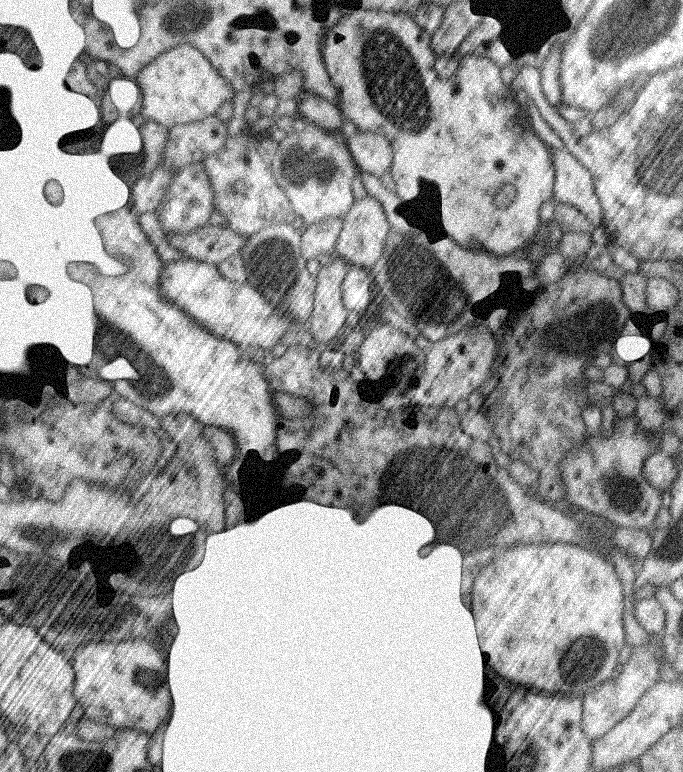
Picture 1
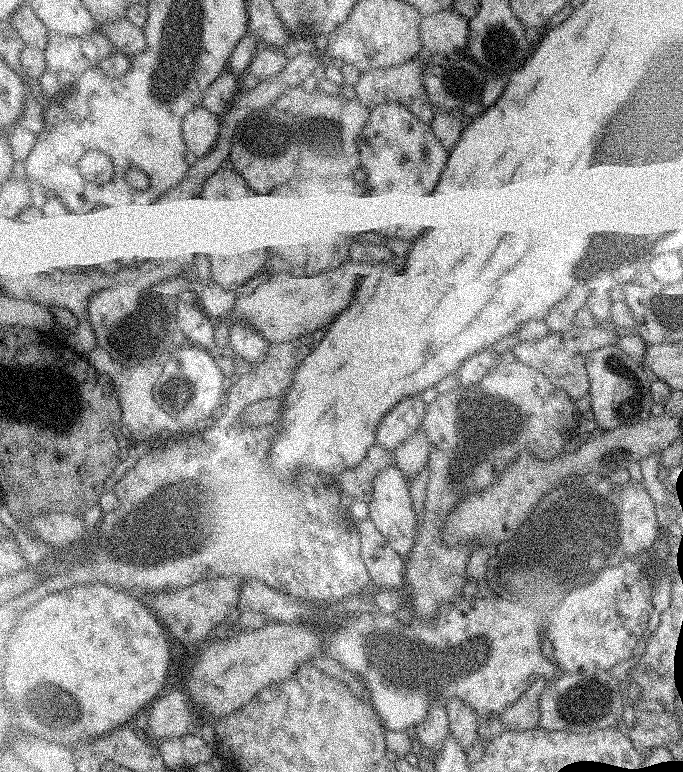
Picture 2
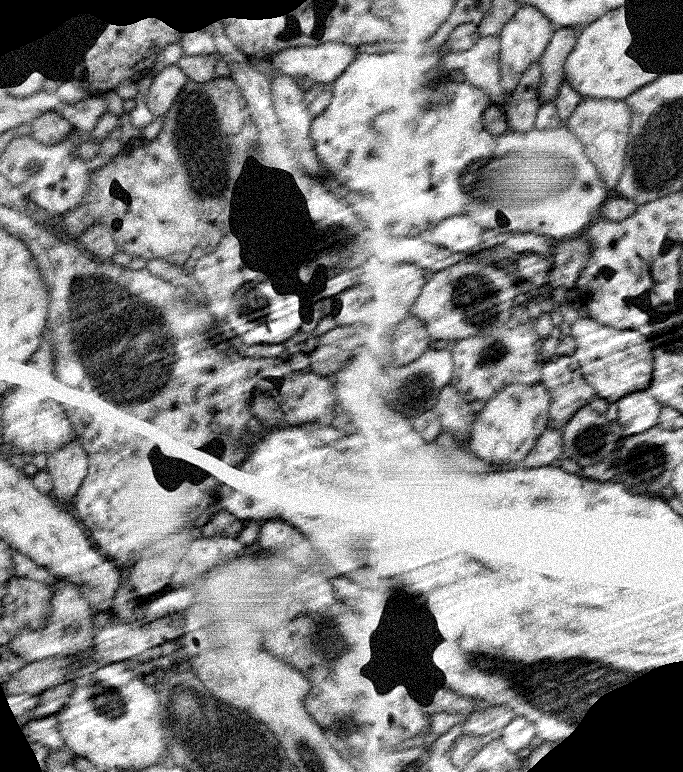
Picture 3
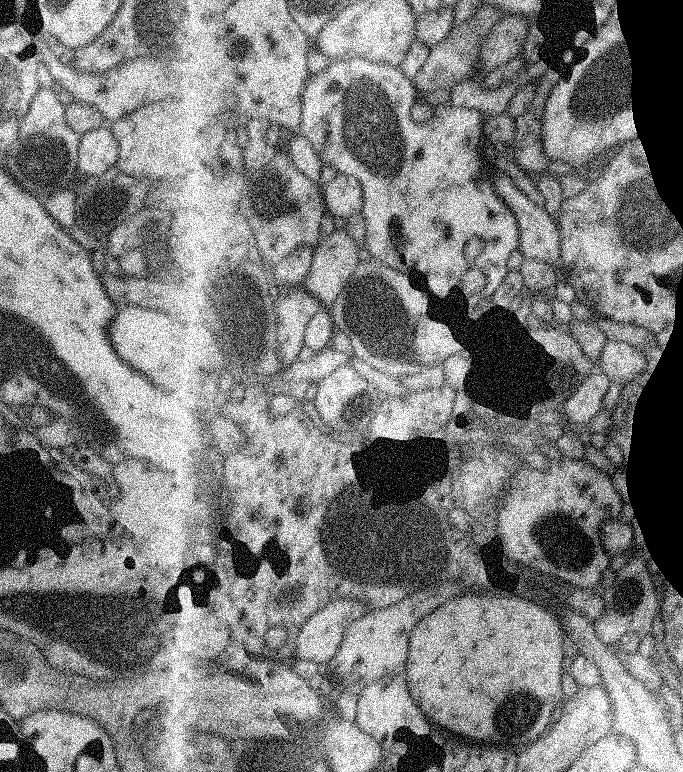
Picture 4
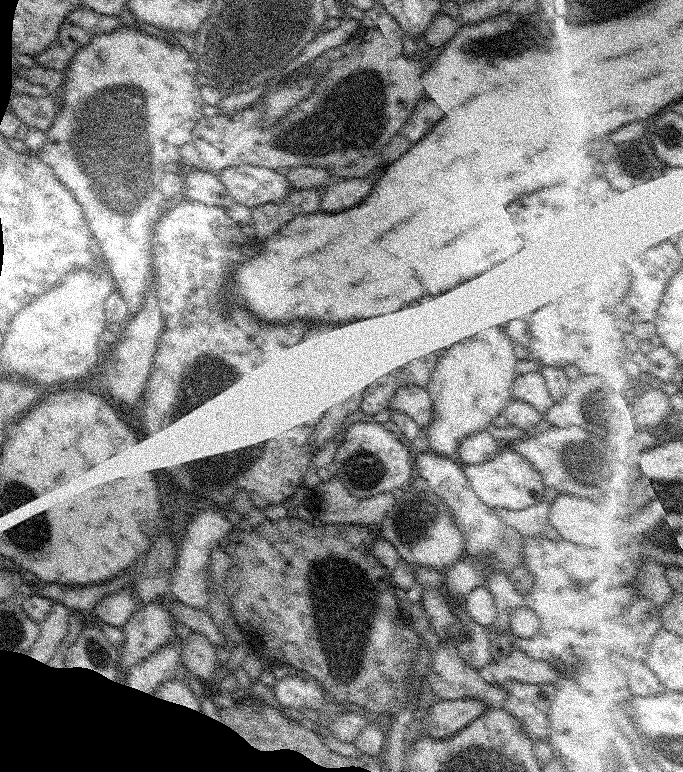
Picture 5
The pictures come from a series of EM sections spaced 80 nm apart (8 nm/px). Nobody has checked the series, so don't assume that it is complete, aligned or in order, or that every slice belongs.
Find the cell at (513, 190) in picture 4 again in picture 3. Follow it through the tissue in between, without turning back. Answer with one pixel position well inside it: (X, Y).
(323, 63)

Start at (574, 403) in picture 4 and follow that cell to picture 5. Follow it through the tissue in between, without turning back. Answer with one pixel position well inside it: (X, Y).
(294, 693)

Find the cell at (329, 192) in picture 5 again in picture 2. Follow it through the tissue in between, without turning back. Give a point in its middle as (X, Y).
(403, 420)

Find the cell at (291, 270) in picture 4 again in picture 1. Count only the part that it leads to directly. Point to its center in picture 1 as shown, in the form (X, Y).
(322, 238)

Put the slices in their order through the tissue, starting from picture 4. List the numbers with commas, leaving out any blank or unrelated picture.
4, 1, 3, 2, 5

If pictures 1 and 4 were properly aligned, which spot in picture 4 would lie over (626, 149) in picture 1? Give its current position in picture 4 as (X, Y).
(599, 208)

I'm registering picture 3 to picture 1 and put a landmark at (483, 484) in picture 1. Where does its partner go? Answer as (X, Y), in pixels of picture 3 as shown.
(118, 295)

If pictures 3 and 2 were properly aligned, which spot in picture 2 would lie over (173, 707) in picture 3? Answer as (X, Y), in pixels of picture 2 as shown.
(510, 585)

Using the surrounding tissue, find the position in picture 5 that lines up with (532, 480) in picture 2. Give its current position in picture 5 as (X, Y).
(314, 65)

